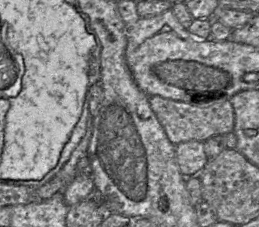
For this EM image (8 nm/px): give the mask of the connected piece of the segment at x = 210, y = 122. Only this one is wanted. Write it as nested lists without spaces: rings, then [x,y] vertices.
[[[155,95],[149,97],[149,104],[168,139],[175,146],[191,140],[204,142],[214,135],[224,135],[233,132],[234,129],[235,114],[228,98],[188,103]]]

